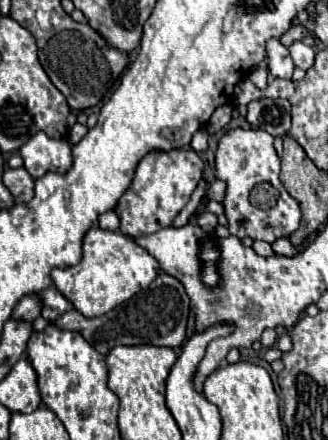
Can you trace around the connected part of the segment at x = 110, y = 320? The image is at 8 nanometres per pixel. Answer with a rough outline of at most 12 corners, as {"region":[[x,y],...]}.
{"region":[[159,273],[123,305],[51,321],[101,355],[117,345],[181,347],[189,297]]}

